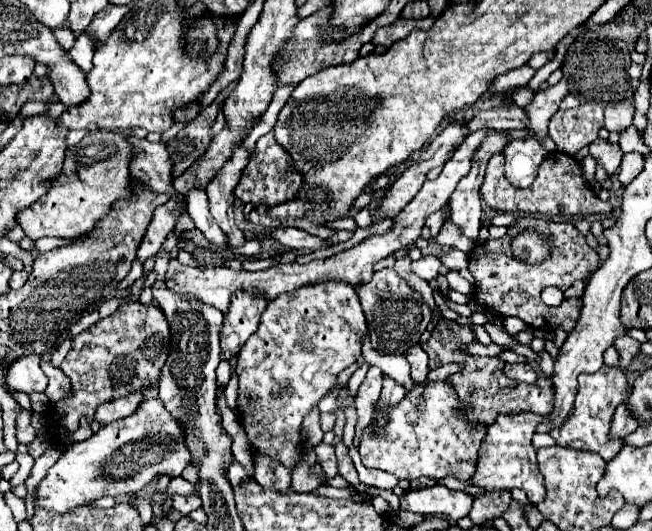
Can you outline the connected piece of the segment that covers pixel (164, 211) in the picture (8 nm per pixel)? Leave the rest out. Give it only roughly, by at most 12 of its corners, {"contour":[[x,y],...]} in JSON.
{"contour":[[155,208],[137,258],[155,256],[175,228],[169,208]]}

